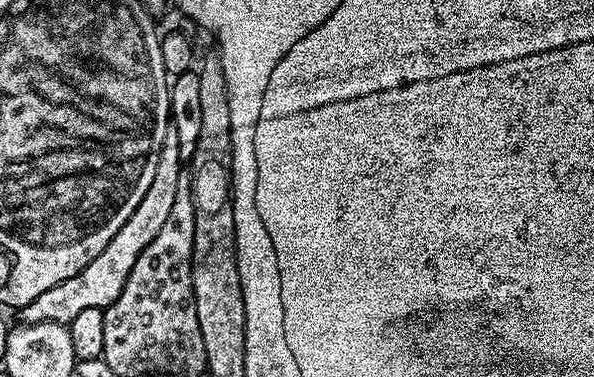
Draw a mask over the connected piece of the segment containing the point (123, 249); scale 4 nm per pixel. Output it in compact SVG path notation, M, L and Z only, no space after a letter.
M168 128L165 132L165 140L161 144L161 156L157 156L157 168L153 171L153 180L146 190L145 196L141 196L141 204L133 208L133 216L121 224L121 232L105 244L101 256L89 260L89 264L77 276L69 276L69 280L61 280L49 292L41 292L37 300L29 300L29 304L18 307L18 321L23 324L37 324L38 322L68 323L73 320L85 308L97 308L103 310L112 306L121 296L125 288L125 280L129 280L129 272L133 272L133 264L137 264L137 256L153 244L157 232L165 224L169 212L173 209L173 203L177 200L177 184L185 174L185 159L181 156L181 144L177 144L177 132L174 128Z

